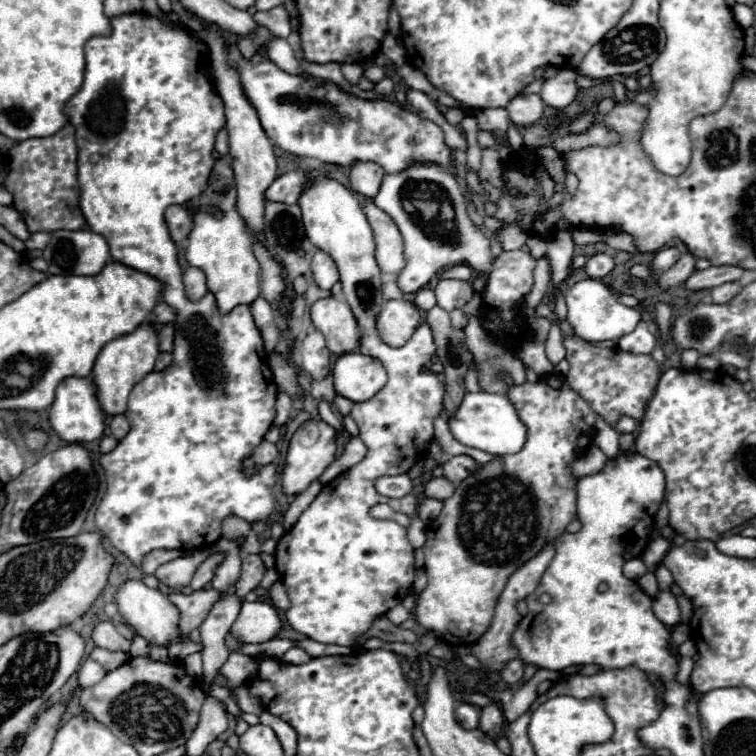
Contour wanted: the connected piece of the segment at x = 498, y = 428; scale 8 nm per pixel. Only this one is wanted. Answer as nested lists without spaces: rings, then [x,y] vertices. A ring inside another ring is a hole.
[[[465,393],[461,407],[453,417],[449,417],[449,429],[453,437],[469,447],[481,449],[495,457],[505,457],[519,453],[527,441],[527,427],[519,419],[515,405],[509,401],[505,393]]]

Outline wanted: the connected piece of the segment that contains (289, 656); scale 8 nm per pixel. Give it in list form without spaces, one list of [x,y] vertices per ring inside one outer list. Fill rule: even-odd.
[[[291,647],[281,659],[283,659],[285,663],[291,663],[291,665],[303,665],[303,663],[307,663],[311,657],[309,657],[303,649],[299,649],[299,647]]]

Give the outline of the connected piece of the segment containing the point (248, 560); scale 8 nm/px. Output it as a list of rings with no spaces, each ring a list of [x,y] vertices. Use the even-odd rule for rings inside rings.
[[[247,555],[243,559],[241,577],[235,583],[235,595],[243,599],[249,591],[253,591],[261,583],[263,575],[265,575],[265,565],[263,565],[261,557],[259,555]]]

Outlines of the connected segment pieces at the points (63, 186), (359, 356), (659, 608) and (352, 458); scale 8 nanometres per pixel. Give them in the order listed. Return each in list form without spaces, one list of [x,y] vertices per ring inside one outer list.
[[[65,125],[55,135],[25,139],[7,149],[9,163],[3,187],[13,195],[13,207],[23,215],[31,233],[81,229],[85,225],[85,217],[79,209],[77,145],[73,133],[73,127]]]
[[[345,353],[333,367],[335,391],[355,403],[371,399],[385,383],[387,373],[381,361],[363,353]]]
[[[659,591],[659,595],[653,599],[653,611],[655,611],[657,619],[669,627],[677,625],[681,619],[677,599],[671,591]]]
[[[351,437],[351,439],[349,439],[349,443],[345,445],[343,455],[341,455],[339,459],[335,459],[335,461],[327,467],[327,471],[319,477],[319,481],[321,481],[323,485],[325,485],[325,483],[329,483],[329,481],[333,481],[333,479],[335,479],[335,477],[339,477],[341,473],[345,473],[349,467],[357,465],[357,463],[365,457],[365,453],[367,453],[365,443],[363,443],[359,437]]]

